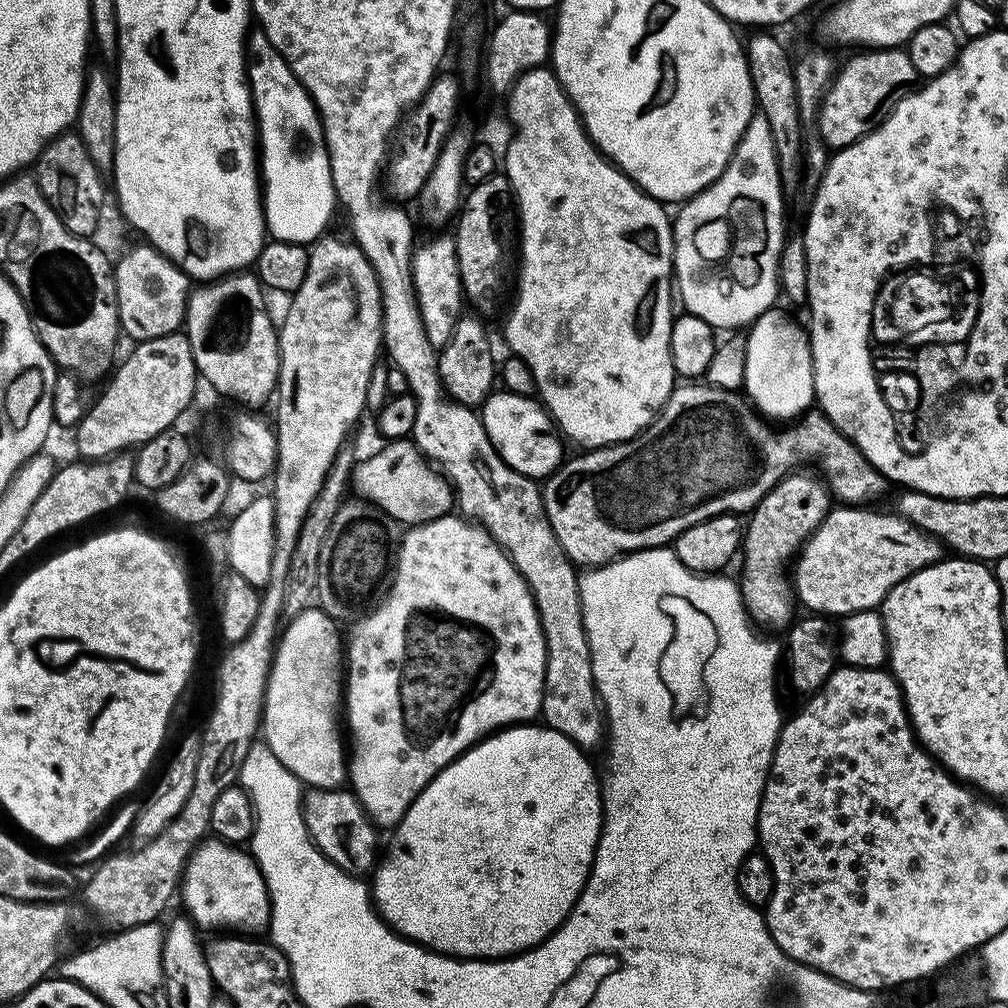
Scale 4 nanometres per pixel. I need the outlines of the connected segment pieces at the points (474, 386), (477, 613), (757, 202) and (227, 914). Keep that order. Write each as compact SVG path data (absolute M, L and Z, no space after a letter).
M461 315L454 326L450 342L439 349L436 361L436 369L440 372L440 379L451 399L459 404L466 404L473 410L479 409L492 395L492 383L498 380L498 360L492 357L492 340L488 337L488 328L479 320L481 317L476 316Z
M449 514L434 522L409 527L403 533L395 553L391 576L392 585L388 588L388 597L384 604L378 605L365 620L358 621L352 637L349 640L347 637L346 640L346 712L348 708L348 728L352 731L348 780L360 799L359 807L366 813L367 819L373 825L381 824L388 830L395 829L408 807L416 800L416 793L427 786L433 771L432 756L428 752L466 752L493 730L500 730L517 722L532 722L541 715L544 707L544 671L548 665L548 647L544 641L536 600L508 553L479 523L460 514Z
M759 114L753 115L752 121L746 126L730 162L726 166L724 173L704 191L693 196L691 200L683 205L684 208L677 216L674 216L674 227L672 230L672 240L676 244L676 254L674 257L674 284L678 289L678 300L684 303L683 311L689 316L702 318L713 330L720 328L732 328L728 330L740 330L745 326L750 326L757 320L763 312L777 303L780 292L780 252L784 249L786 231L784 232L784 199L786 193L780 186L780 163L776 161L776 151L774 150L774 134L770 134L770 122Z
M208 838L197 843L188 856L180 884L180 899L197 927L248 926L265 929L269 925L271 901L268 885L255 859L247 851L239 850L239 847L219 838Z

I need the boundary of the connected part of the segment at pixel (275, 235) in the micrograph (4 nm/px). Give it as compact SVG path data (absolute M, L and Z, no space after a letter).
M249 31L246 41L246 67L248 89L252 92L252 111L256 113L258 167L262 177L264 222L267 231L273 241L311 245L325 235L327 228L324 227L327 226L332 211L337 211L338 208L320 115L302 82L298 82L282 54L274 50L270 38L266 38L262 31Z

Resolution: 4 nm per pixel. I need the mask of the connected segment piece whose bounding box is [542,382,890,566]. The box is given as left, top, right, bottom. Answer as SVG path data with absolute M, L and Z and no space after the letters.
M680 382L672 389L670 398L664 403L663 408L656 413L656 419L644 429L643 432L637 434L632 440L627 440L621 444L607 444L604 448L593 448L591 450L581 451L580 456L565 459L561 464L560 469L553 476L547 477L542 484L542 495L544 497L544 509L548 515L550 526L554 530L554 534L558 538L558 542L562 546L565 556L572 561L573 565L581 566L580 564L588 564L584 566L599 566L606 564L610 560L615 560L621 554L631 554L641 550L650 548L663 548L671 545L676 537L680 536L690 526L706 522L715 516L726 516L729 514L751 513L758 502L762 502L762 498L766 498L766 494L770 494L774 490L774 486L778 481L783 480L793 470L799 469L801 466L808 466L811 460L817 460L820 463L819 471L822 473L823 479L826 481L828 491L833 497L836 496L837 501L843 502L848 506L864 506L869 502L867 500L876 500L883 494L887 488L890 488L889 481L885 480L882 473L879 472L868 459L858 450L858 446L854 446L854 442L850 442L842 435L839 430L828 421L827 416L819 410L809 410L799 417L795 422L789 423L781 432L775 432L771 423L765 422L758 415L755 408L739 391L731 392L730 390L722 390L707 382Z

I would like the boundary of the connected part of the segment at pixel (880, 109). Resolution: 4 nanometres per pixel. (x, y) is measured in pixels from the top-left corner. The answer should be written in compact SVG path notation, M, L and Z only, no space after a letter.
M882 48L861 52L864 52L861 56L839 65L824 99L820 102L819 139L832 150L850 146L855 140L861 140L868 132L874 131L901 96L916 91L921 79L918 70L914 70L914 62L910 62L907 51Z

